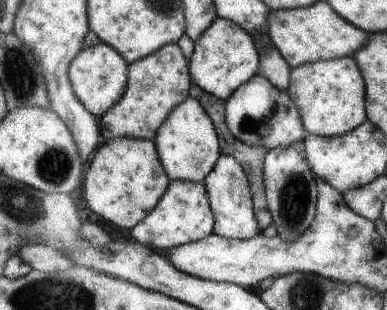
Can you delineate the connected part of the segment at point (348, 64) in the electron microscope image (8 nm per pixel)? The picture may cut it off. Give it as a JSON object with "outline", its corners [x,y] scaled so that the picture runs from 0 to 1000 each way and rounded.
{"outline":[[[907,181],[752,219],[739,300],[760,326],[796,432],[860,445],[917,419],[946,390],[943,268]]]}

